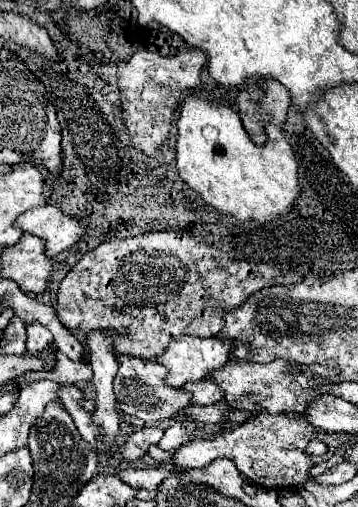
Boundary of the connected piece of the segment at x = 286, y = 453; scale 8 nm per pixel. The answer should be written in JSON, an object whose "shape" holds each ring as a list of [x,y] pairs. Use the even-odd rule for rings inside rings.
{"shape":[[[256,413],[252,419],[238,425],[238,429],[232,429],[230,433],[218,435],[216,439],[192,441],[188,445],[178,447],[174,463],[186,469],[200,469],[208,465],[212,459],[226,457],[232,459],[236,467],[256,485],[294,491],[308,481],[318,483],[316,477],[312,475],[312,469],[318,463],[314,461],[314,455],[306,451],[314,433],[326,433],[326,431],[314,427],[310,421],[306,421],[306,417],[298,413],[278,413],[278,415]]]}

